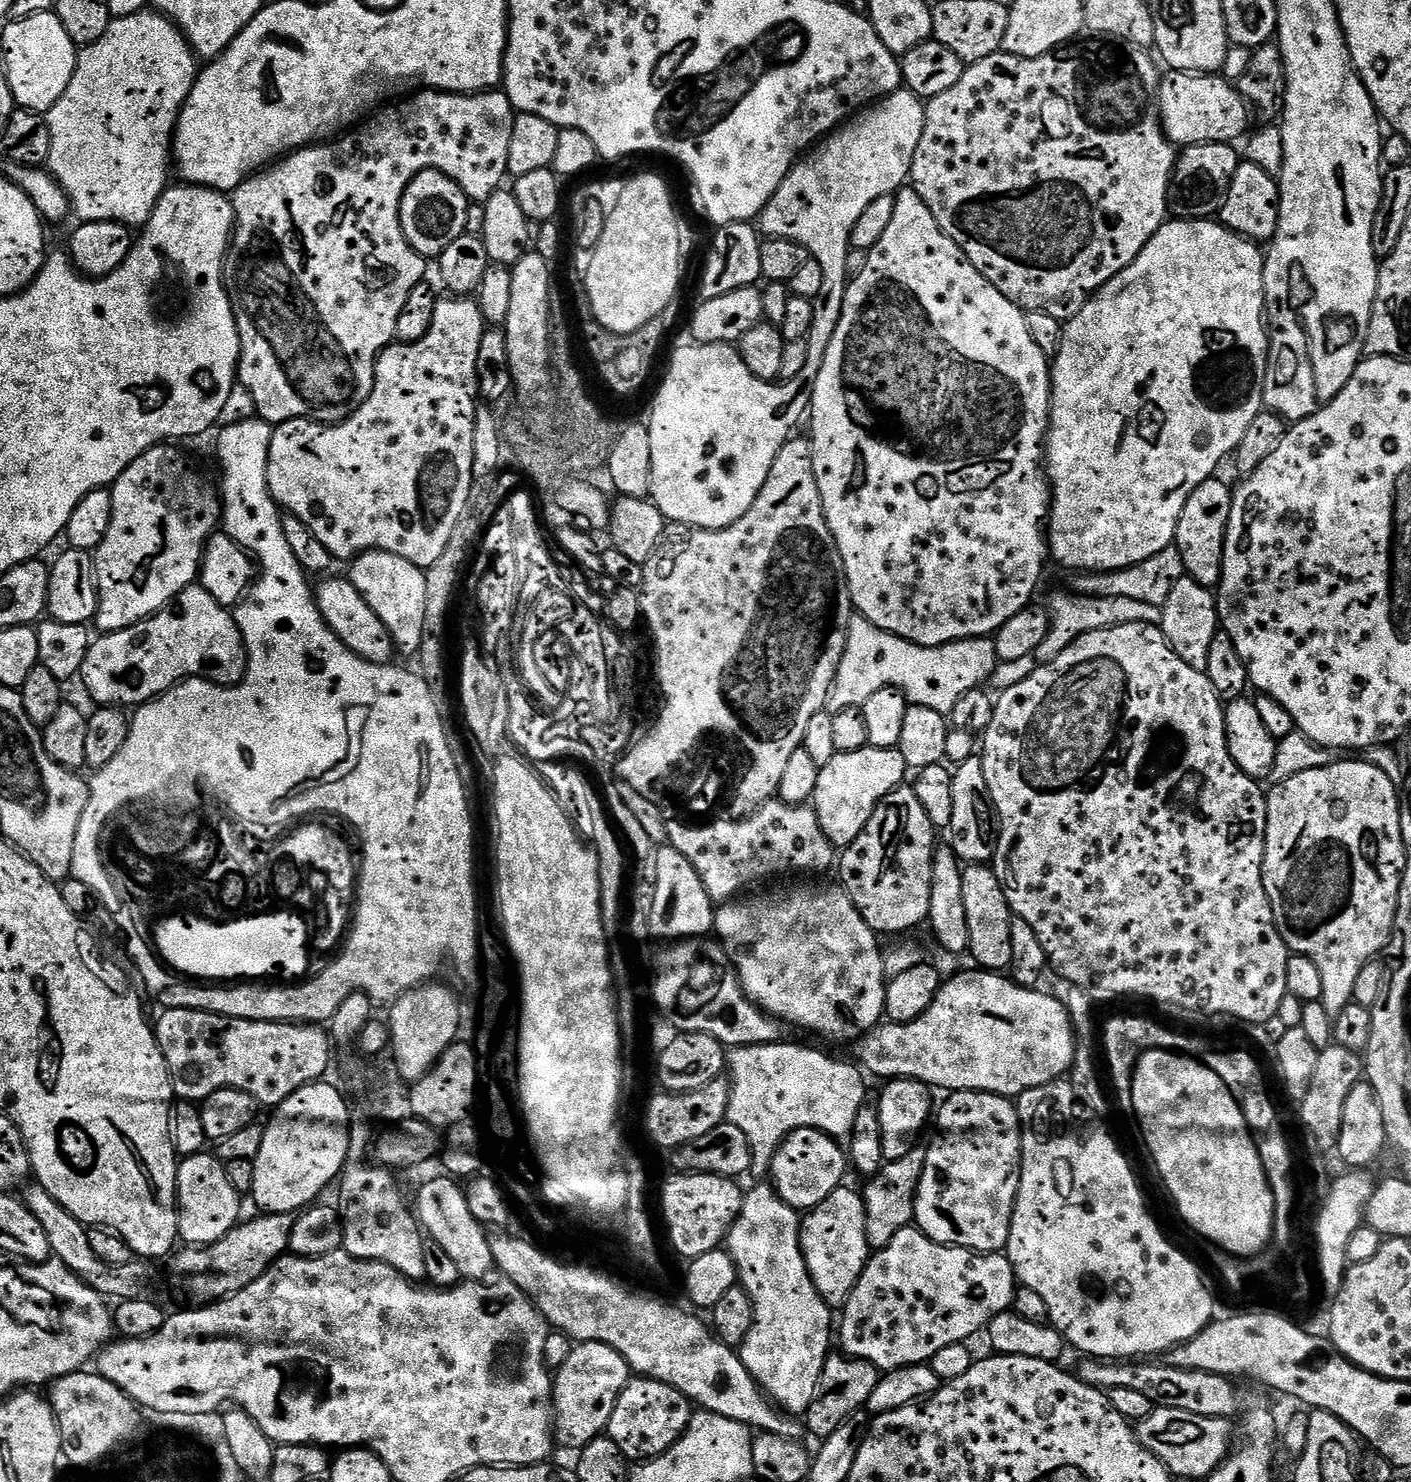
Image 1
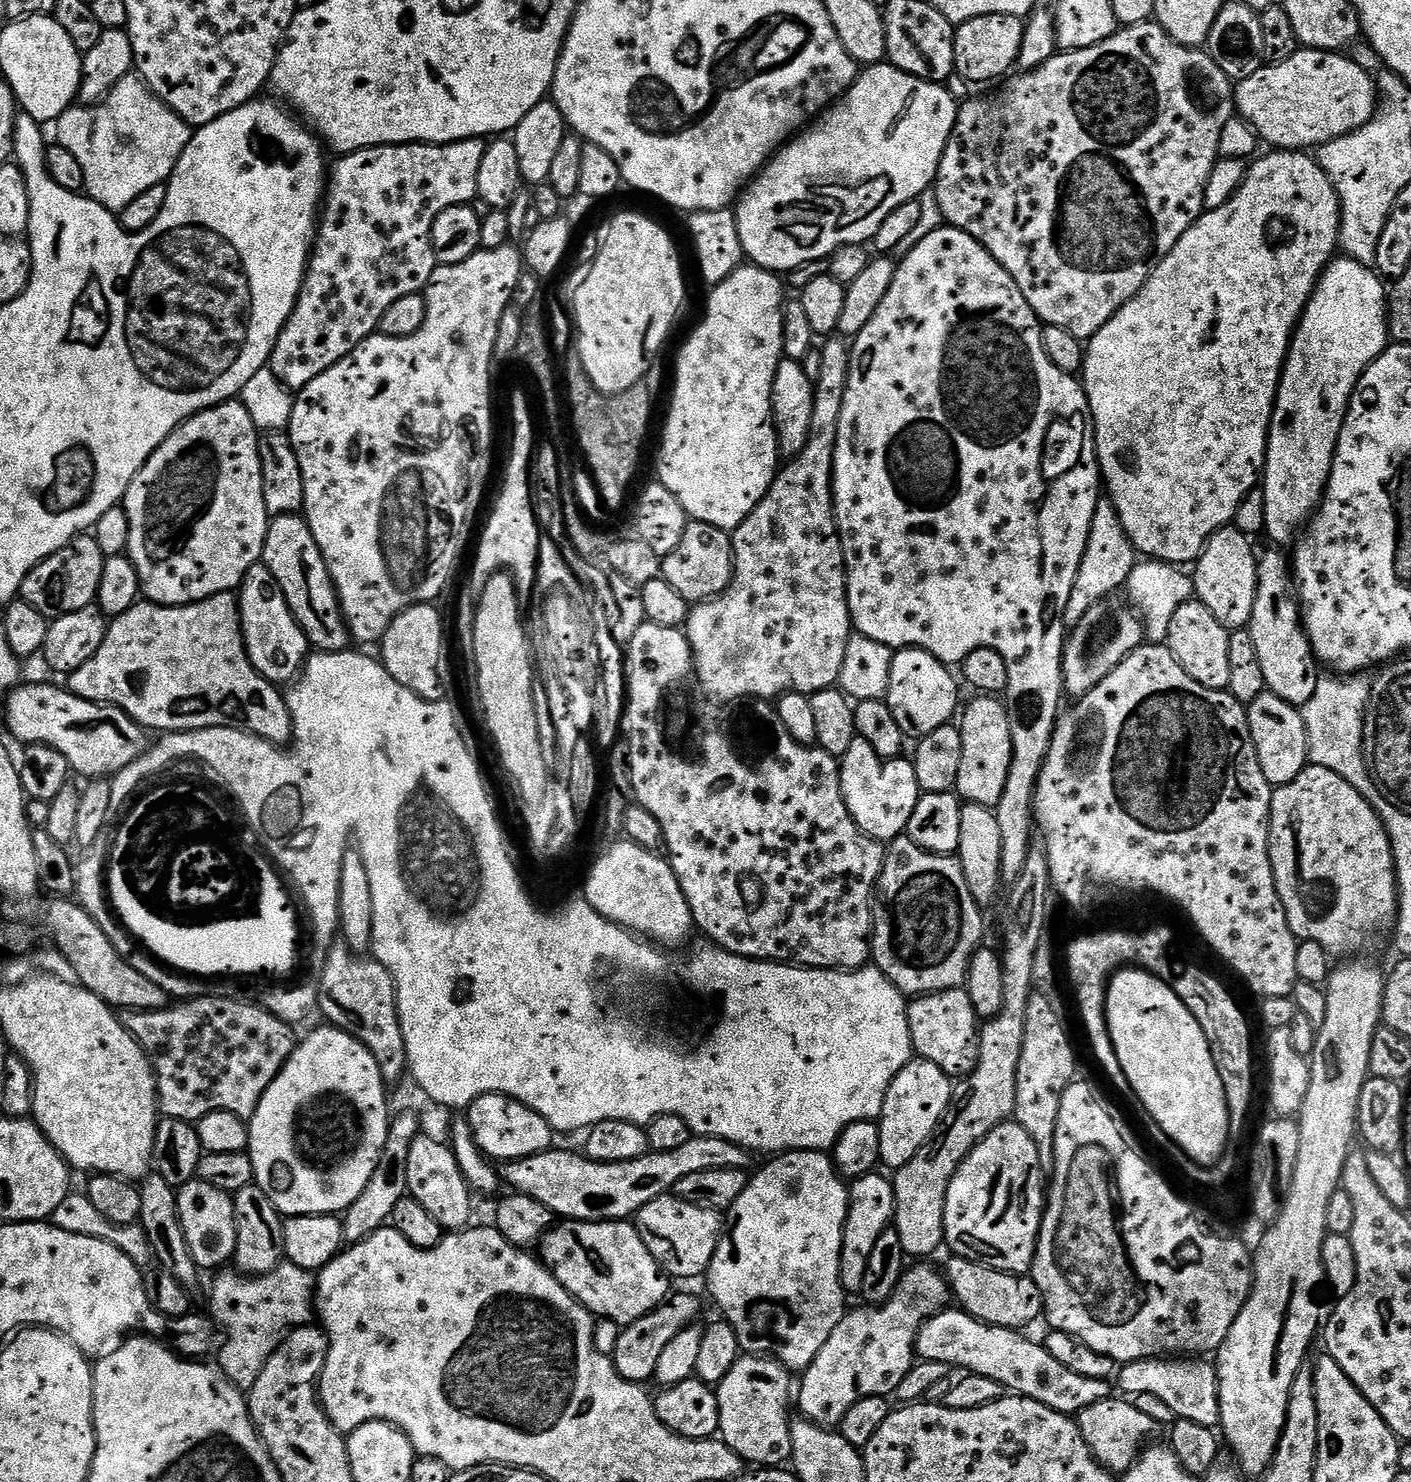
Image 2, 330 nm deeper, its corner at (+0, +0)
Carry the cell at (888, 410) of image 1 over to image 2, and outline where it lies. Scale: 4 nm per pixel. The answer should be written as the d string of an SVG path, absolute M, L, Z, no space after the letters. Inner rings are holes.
M942 226L934 230L934 234L926 234L910 254L906 254L896 265L894 282L890 282L890 290L886 290L886 298L874 313L874 318L866 322L866 326L851 341L850 344L850 370L846 382L846 398L842 398L842 414L838 414L838 438L834 450L834 462L832 463L832 496L833 510L836 514L837 532L841 538L842 550L845 556L845 570L847 572L847 590L849 613L852 615L852 627L859 635L870 638L886 647L899 650L901 648L921 648L926 650L934 658L938 658L943 664L949 666L963 665L964 659L971 652L979 648L998 650L1002 659L1006 661L1006 674L1008 675L1008 690L1006 693L1006 707L1010 718L1010 738L1012 739L1012 761L1010 762L1010 774L1006 778L1006 790L1002 790L1002 798L997 802L994 809L998 818L998 827L1002 833L1002 870L1000 879L1011 882L1022 874L1022 866L1026 866L1026 854L1034 846L1034 817L1032 815L1032 803L1036 797L1036 783L1038 774L1046 762L1046 754L1050 750L1052 735L1056 729L1056 722L1061 715L1060 699L1065 699L1064 691L1064 645L1066 643L1066 625L1064 615L1066 614L1066 602L1070 602L1070 594L1074 590L1074 578L1078 578L1078 566L1082 566L1082 558L1086 554L1086 542L1090 538L1090 522L1094 522L1094 510L1102 498L1102 477L1100 475L1100 463L1096 457L1096 431L1092 425L1092 411L1088 405L1088 399L1084 393L1084 385L1073 373L1058 370L1054 362L1046 354L1042 346L1042 334L1044 333L1042 322L1034 314L1030 302L1022 298L1022 290L1006 274L1004 267L998 263L989 252L978 243L970 234L951 226Z

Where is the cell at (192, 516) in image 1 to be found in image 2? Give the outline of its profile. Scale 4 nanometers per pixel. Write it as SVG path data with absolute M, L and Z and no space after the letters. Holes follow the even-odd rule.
M239 399L227 400L213 408L207 408L197 416L191 416L184 424L179 424L168 435L166 442L154 450L154 454L138 470L134 482L130 482L128 492L122 501L122 507L130 518L130 538L128 539L128 551L126 553L140 579L140 591L145 601L154 604L164 604L167 608L178 608L182 604L196 604L200 600L210 598L219 592L232 592L239 589L246 574L255 564L261 563L264 555L264 543L270 517L266 510L266 498L262 498L262 458L260 457L261 433L254 426L254 418L250 418L250 410L241 404Z

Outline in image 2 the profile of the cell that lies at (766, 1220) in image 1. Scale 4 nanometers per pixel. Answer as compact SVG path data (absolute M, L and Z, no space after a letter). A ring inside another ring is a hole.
M786 1152L769 1160L772 1161L757 1176L749 1179L746 1190L738 1194L738 1202L728 1209L706 1281L713 1302L720 1307L719 1315L738 1334L741 1349L771 1356L800 1374L818 1358L818 1350L826 1346L846 1311L846 1293L840 1285L840 1255L849 1185L837 1172L833 1157L822 1152Z

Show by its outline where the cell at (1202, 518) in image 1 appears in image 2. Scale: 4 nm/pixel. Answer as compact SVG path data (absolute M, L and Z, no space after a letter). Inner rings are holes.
M1234 526L1219 528L1206 542L1200 559L1195 561L1192 587L1195 599L1201 600L1229 630L1247 629L1250 614L1254 614L1254 598L1256 597L1256 561L1258 552L1252 549L1253 541L1242 534Z

